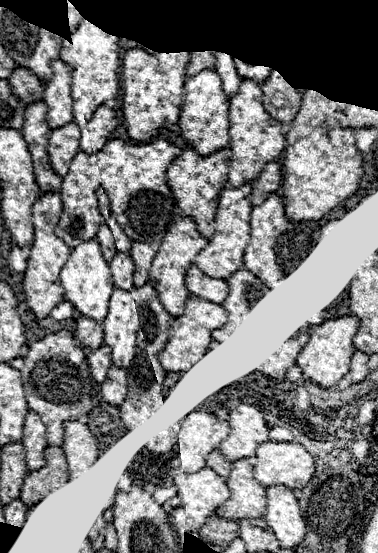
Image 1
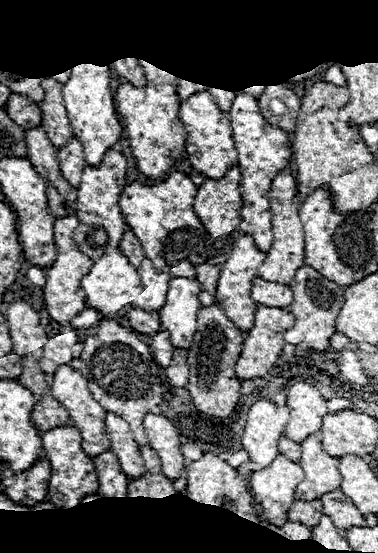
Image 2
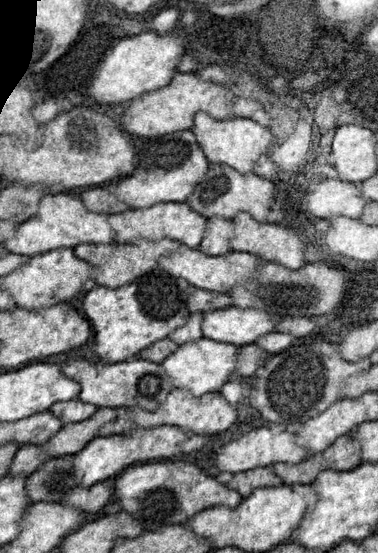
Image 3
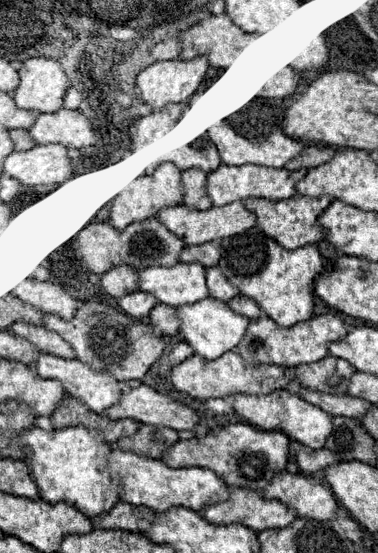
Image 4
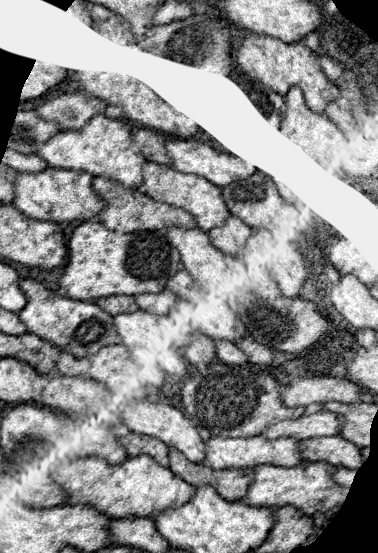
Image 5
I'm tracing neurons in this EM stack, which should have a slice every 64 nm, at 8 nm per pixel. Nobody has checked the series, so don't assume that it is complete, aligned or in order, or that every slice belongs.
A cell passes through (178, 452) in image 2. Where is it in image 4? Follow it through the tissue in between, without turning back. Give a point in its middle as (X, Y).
(51, 299)

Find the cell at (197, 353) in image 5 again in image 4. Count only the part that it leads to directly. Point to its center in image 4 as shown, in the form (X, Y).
(166, 319)

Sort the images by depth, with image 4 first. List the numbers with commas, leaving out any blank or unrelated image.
4, 1, 2, 3, 5

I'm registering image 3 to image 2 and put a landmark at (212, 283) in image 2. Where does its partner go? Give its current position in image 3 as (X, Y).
(204, 294)

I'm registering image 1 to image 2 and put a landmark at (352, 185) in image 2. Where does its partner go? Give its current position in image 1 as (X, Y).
(306, 201)

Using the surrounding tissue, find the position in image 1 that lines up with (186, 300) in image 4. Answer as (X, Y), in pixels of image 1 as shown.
(109, 308)

